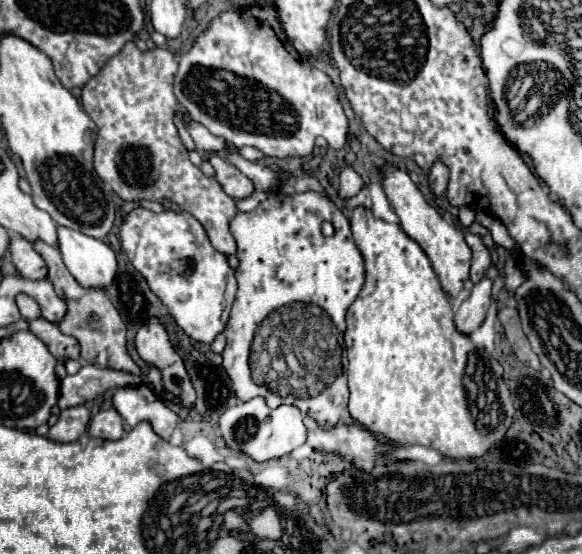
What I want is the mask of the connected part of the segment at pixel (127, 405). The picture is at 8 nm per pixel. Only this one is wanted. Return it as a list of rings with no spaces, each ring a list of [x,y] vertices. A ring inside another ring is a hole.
[[[128,386],[118,388],[114,394],[114,408],[124,418],[124,430],[130,432],[140,422],[150,422],[154,432],[164,440],[170,440],[178,414],[170,410],[148,386]]]

